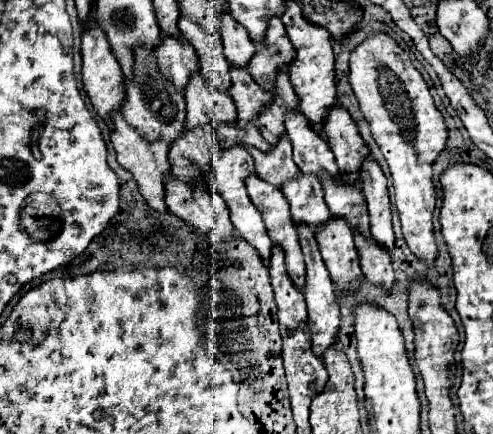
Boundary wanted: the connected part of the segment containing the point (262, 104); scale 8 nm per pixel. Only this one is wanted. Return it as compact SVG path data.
M232 68L234 88L230 88L230 96L238 108L238 126L246 128L248 122L254 122L266 106L270 106L272 96L264 92L248 74L248 70Z

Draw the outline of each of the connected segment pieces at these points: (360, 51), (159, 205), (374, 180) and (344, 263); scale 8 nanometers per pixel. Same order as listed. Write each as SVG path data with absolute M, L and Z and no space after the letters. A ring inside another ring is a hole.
M386 34L370 36L352 52L350 84L360 102L360 110L370 124L372 136L390 166L404 240L412 254L432 268L438 258L432 232L432 214L436 208L432 164L442 154L448 140L444 116L436 110L428 84L412 66L408 54Z
M112 114L112 122L114 122L114 132L112 132L112 146L118 154L118 164L126 170L132 172L132 176L136 178L138 186L140 186L140 194L144 196L146 204L158 212L168 212L166 202L164 202L164 194L166 194L166 178L172 176L170 172L170 164L168 164L168 144L166 142L146 142L134 128L130 128L126 124L126 120L122 120L122 114Z
M374 158L366 160L366 166L362 168L362 192L368 202L372 238L376 240L376 244L382 244L382 248L386 248L392 254L394 232L392 232L386 176L382 174L382 168L374 162Z
M332 218L316 232L316 242L336 288L340 292L356 290L362 272L354 248L354 236L346 220Z

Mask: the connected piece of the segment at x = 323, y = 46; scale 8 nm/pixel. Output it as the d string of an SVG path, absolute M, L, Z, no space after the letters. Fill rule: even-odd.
M298 2L286 6L282 22L286 26L290 42L296 48L296 60L294 60L294 64L290 64L288 74L290 74L290 82L294 84L294 90L300 98L300 112L306 116L306 120L314 128L314 132L324 138L322 128L324 128L324 122L328 118L328 112L334 106L338 106L336 82L334 82L336 70L334 70L334 54L332 54L332 46L330 46L330 34L326 30L322 30L322 26L310 24L302 16L302 10L300 10Z

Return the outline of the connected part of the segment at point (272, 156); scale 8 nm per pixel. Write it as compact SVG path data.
M282 136L278 146L270 152L258 152L256 148L248 148L248 152L256 162L256 174L276 188L282 188L286 180L292 180L300 174L292 160L292 144L288 136Z

